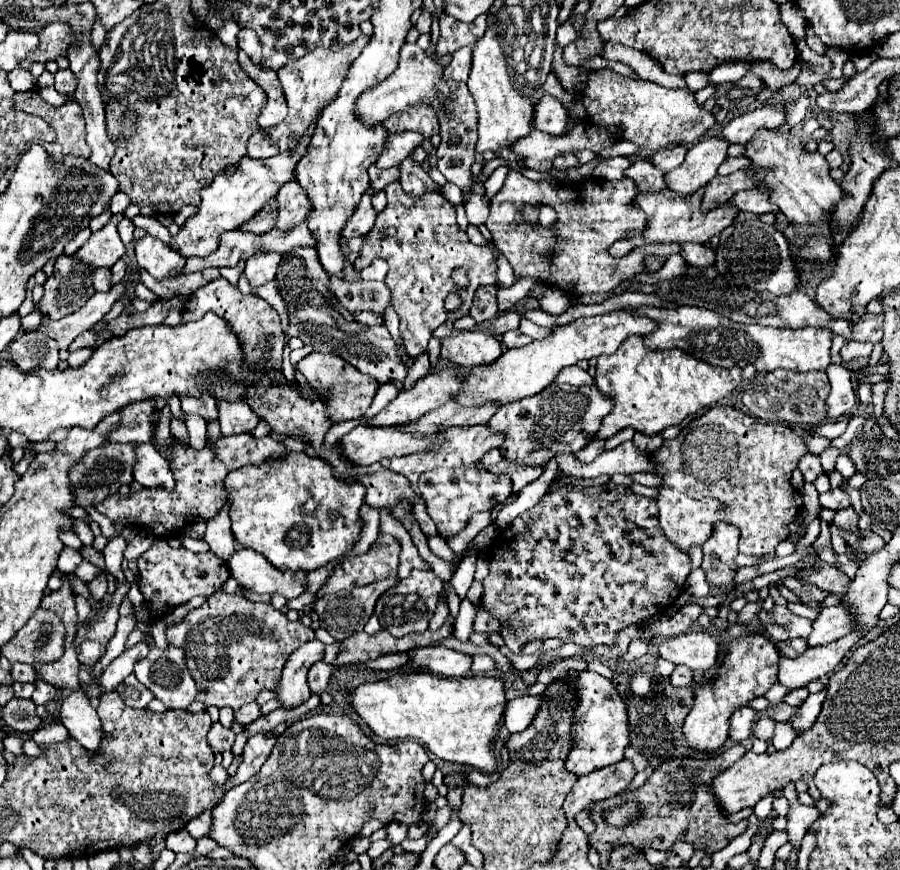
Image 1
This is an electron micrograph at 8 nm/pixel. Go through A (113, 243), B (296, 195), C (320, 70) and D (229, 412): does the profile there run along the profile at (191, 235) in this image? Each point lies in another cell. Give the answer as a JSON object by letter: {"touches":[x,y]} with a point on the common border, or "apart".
{"A":"apart","B":{"touches":[282,185]},"C":{"touches":[280,152]},"D":"apart"}

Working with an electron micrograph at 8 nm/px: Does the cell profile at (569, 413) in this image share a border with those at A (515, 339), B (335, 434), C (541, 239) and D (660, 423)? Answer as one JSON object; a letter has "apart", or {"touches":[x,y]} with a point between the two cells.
{"A":"apart","B":"apart","C":"apart","D":{"touches":[609,410]}}

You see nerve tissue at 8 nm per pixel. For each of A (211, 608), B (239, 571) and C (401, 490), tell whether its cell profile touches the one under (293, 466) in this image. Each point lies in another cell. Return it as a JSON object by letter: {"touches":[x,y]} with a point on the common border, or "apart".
{"A":"apart","B":{"touches":[269,561]},"C":{"touches":[364,486]}}

